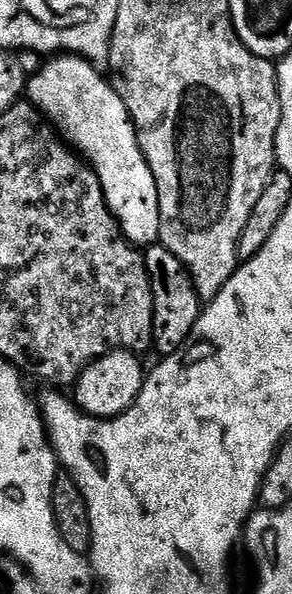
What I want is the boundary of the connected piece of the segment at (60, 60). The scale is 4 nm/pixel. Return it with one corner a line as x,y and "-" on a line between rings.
65,52
46,62
49,63
34,78
32,75
28,79
27,98
52,123
56,133
90,163
93,161
94,167
104,162
121,162
135,154
137,132
112,81
92,62
75,54

